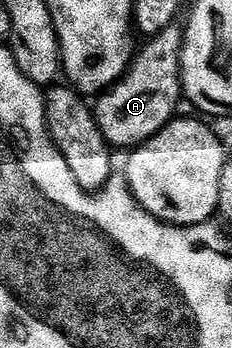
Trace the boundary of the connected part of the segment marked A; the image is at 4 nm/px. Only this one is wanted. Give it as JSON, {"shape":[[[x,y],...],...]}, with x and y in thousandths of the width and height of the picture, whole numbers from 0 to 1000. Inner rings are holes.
{"shape":[[[754,66],[728,69],[655,109],[638,109],[621,135],[595,144],[586,164],[539,218],[483,256],[422,276],[397,305],[401,339],[418,345],[418,362],[474,420],[578,425],[612,405],[638,405],[698,371],[720,351],[759,333],[763,305],[784,287],[780,253],[780,141],[793,118],[793,86]]]}

